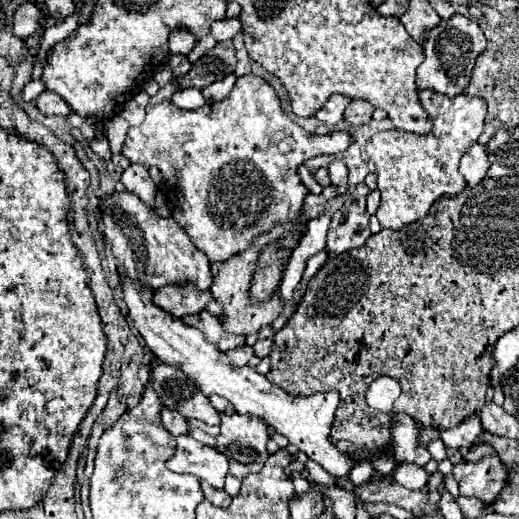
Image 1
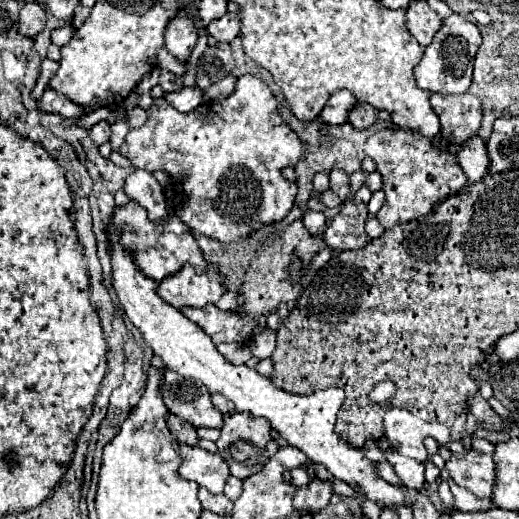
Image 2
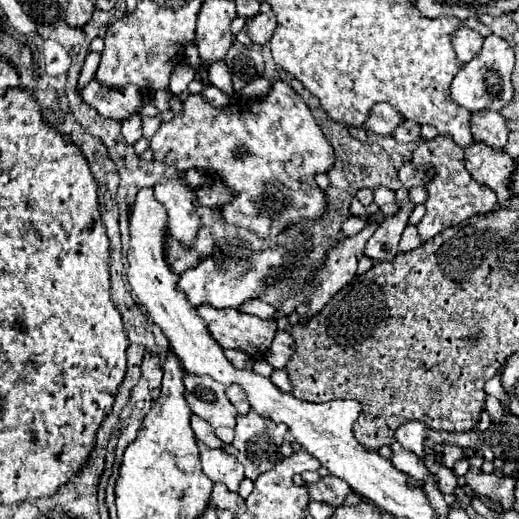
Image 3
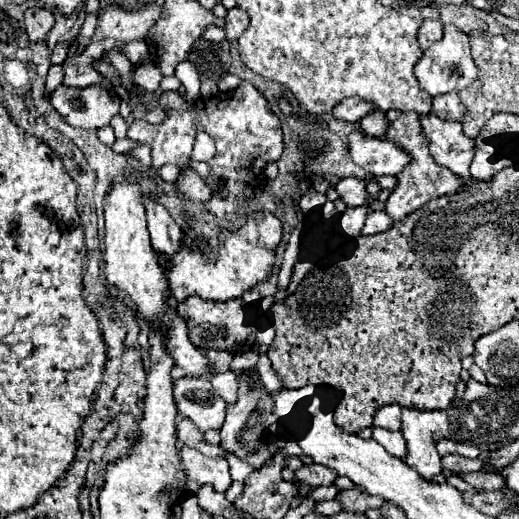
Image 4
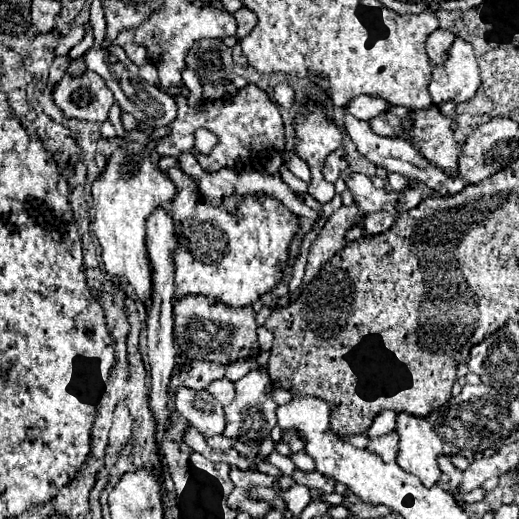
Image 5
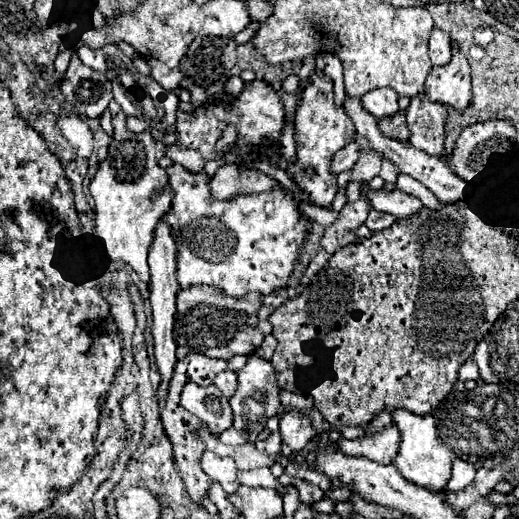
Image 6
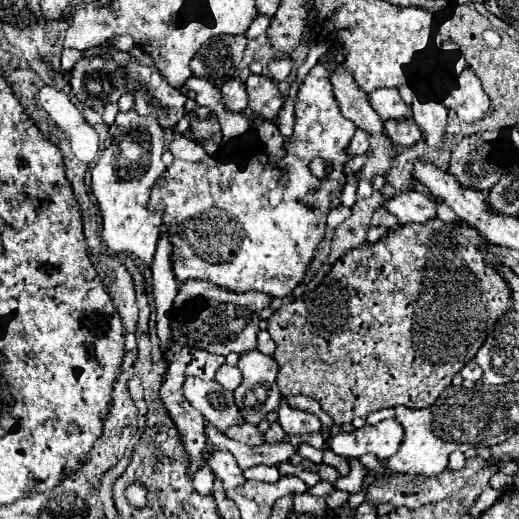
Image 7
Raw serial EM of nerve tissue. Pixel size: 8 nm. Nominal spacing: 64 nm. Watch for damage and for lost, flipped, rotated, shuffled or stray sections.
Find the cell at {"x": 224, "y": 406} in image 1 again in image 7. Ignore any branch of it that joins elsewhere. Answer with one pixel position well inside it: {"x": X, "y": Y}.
{"x": 230, "y": 377}

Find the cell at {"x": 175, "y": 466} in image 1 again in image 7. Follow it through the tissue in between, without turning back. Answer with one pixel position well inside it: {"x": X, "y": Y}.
{"x": 225, "y": 467}

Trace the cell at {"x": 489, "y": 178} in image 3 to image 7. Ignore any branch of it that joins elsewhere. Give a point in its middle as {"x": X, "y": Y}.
{"x": 429, "y": 113}

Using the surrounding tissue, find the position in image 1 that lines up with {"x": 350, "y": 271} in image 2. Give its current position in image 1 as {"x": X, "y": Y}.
{"x": 352, "y": 266}

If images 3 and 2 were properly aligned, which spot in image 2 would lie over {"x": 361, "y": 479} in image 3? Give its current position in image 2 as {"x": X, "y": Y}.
{"x": 346, "y": 472}

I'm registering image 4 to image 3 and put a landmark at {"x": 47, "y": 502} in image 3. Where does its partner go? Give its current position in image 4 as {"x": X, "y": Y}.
{"x": 26, "y": 514}

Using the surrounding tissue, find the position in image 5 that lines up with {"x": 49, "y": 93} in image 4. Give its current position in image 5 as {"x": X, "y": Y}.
{"x": 48, "y": 88}

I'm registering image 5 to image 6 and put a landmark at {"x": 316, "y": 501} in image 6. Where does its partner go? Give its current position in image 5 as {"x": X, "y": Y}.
{"x": 323, "y": 501}

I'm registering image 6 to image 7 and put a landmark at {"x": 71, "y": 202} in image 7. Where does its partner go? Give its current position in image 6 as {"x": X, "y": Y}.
{"x": 70, "y": 206}

